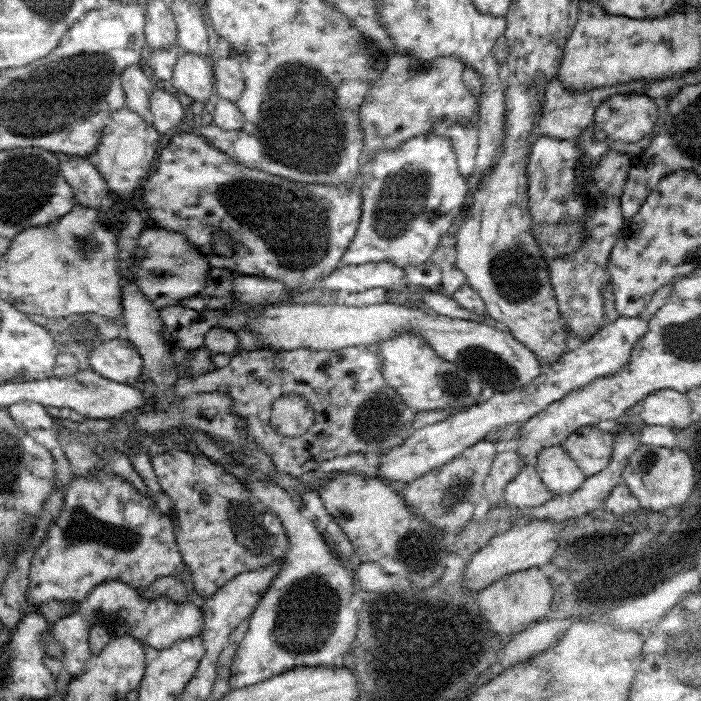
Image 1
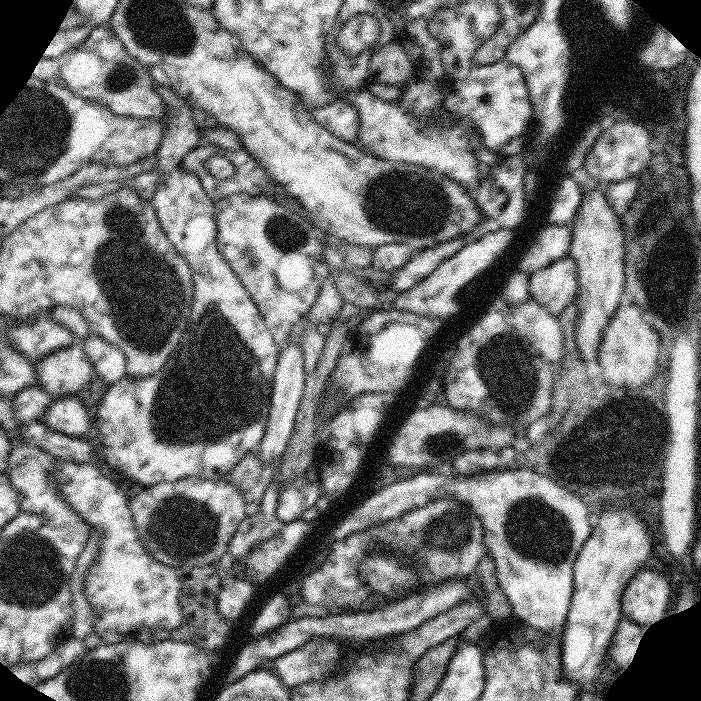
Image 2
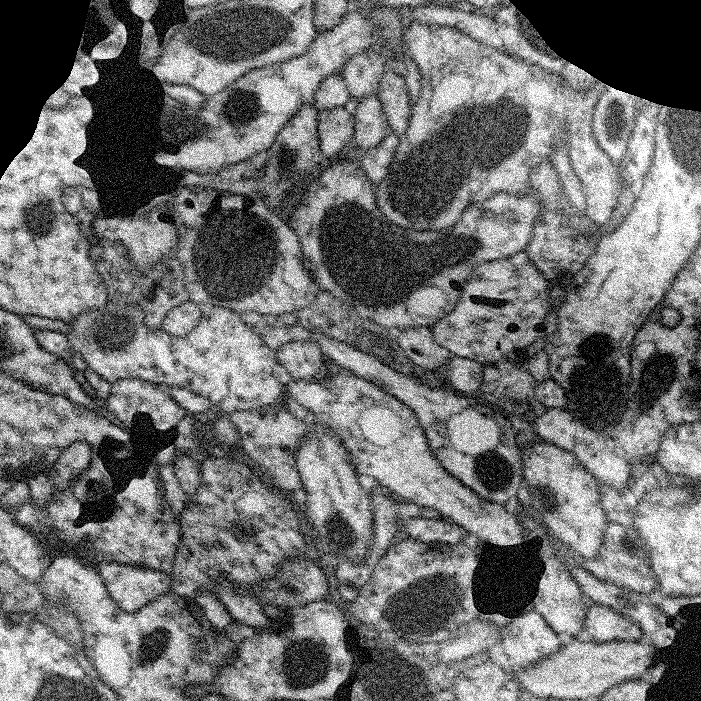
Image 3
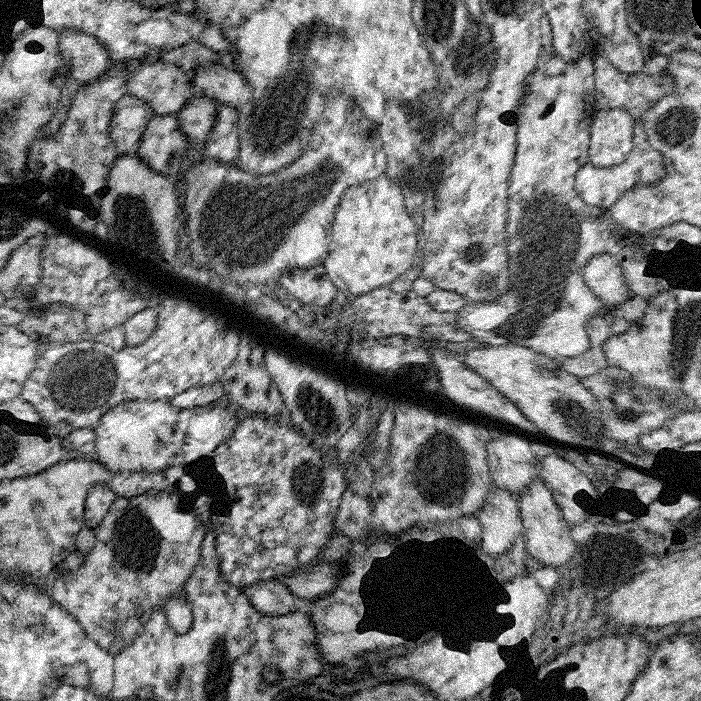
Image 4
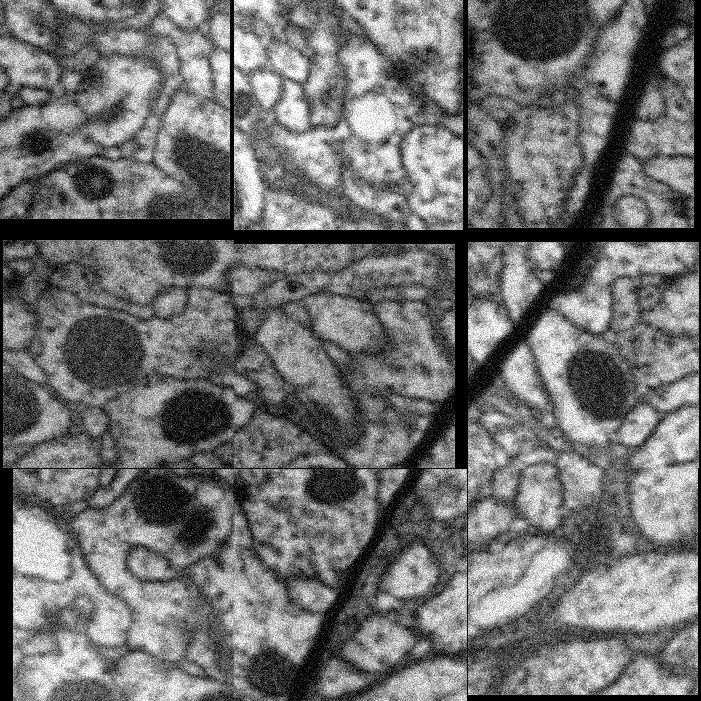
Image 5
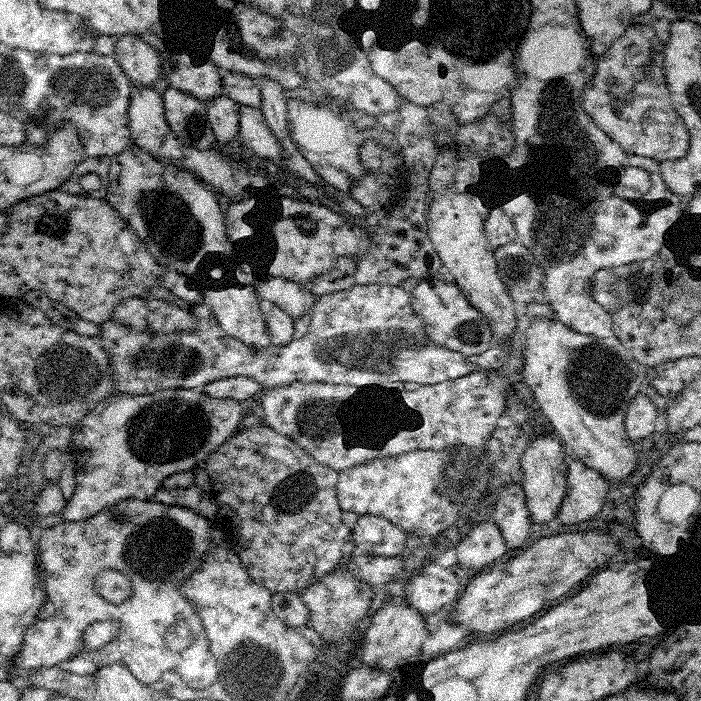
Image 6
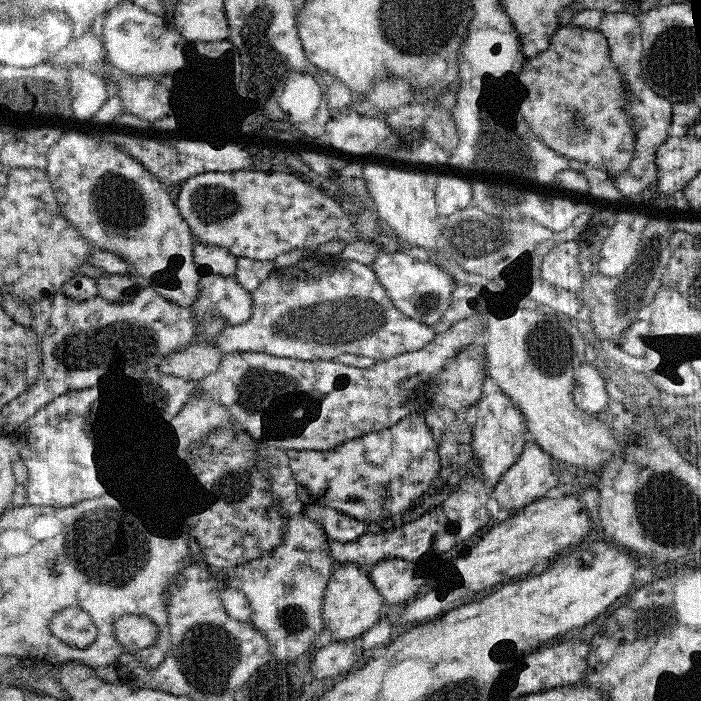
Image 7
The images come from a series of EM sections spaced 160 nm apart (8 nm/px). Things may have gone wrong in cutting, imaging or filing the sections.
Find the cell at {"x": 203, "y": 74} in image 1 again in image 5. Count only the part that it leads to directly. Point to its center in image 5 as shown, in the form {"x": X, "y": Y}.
{"x": 267, "y": 85}

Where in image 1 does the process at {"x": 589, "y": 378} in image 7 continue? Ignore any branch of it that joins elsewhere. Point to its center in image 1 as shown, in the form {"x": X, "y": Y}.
{"x": 591, "y": 449}

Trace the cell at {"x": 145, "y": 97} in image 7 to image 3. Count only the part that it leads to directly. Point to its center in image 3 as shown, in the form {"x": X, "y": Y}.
{"x": 364, "y": 74}

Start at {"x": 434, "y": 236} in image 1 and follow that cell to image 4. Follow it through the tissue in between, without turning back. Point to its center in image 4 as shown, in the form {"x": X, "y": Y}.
{"x": 372, "y": 243}

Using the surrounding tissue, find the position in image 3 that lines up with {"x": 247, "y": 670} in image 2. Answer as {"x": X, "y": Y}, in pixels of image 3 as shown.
{"x": 87, "y": 409}

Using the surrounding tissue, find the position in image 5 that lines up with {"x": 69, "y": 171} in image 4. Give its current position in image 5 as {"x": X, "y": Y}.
{"x": 132, "y": 74}

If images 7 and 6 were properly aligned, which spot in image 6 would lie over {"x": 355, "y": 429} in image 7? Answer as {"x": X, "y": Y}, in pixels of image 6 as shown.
{"x": 407, "y": 451}

